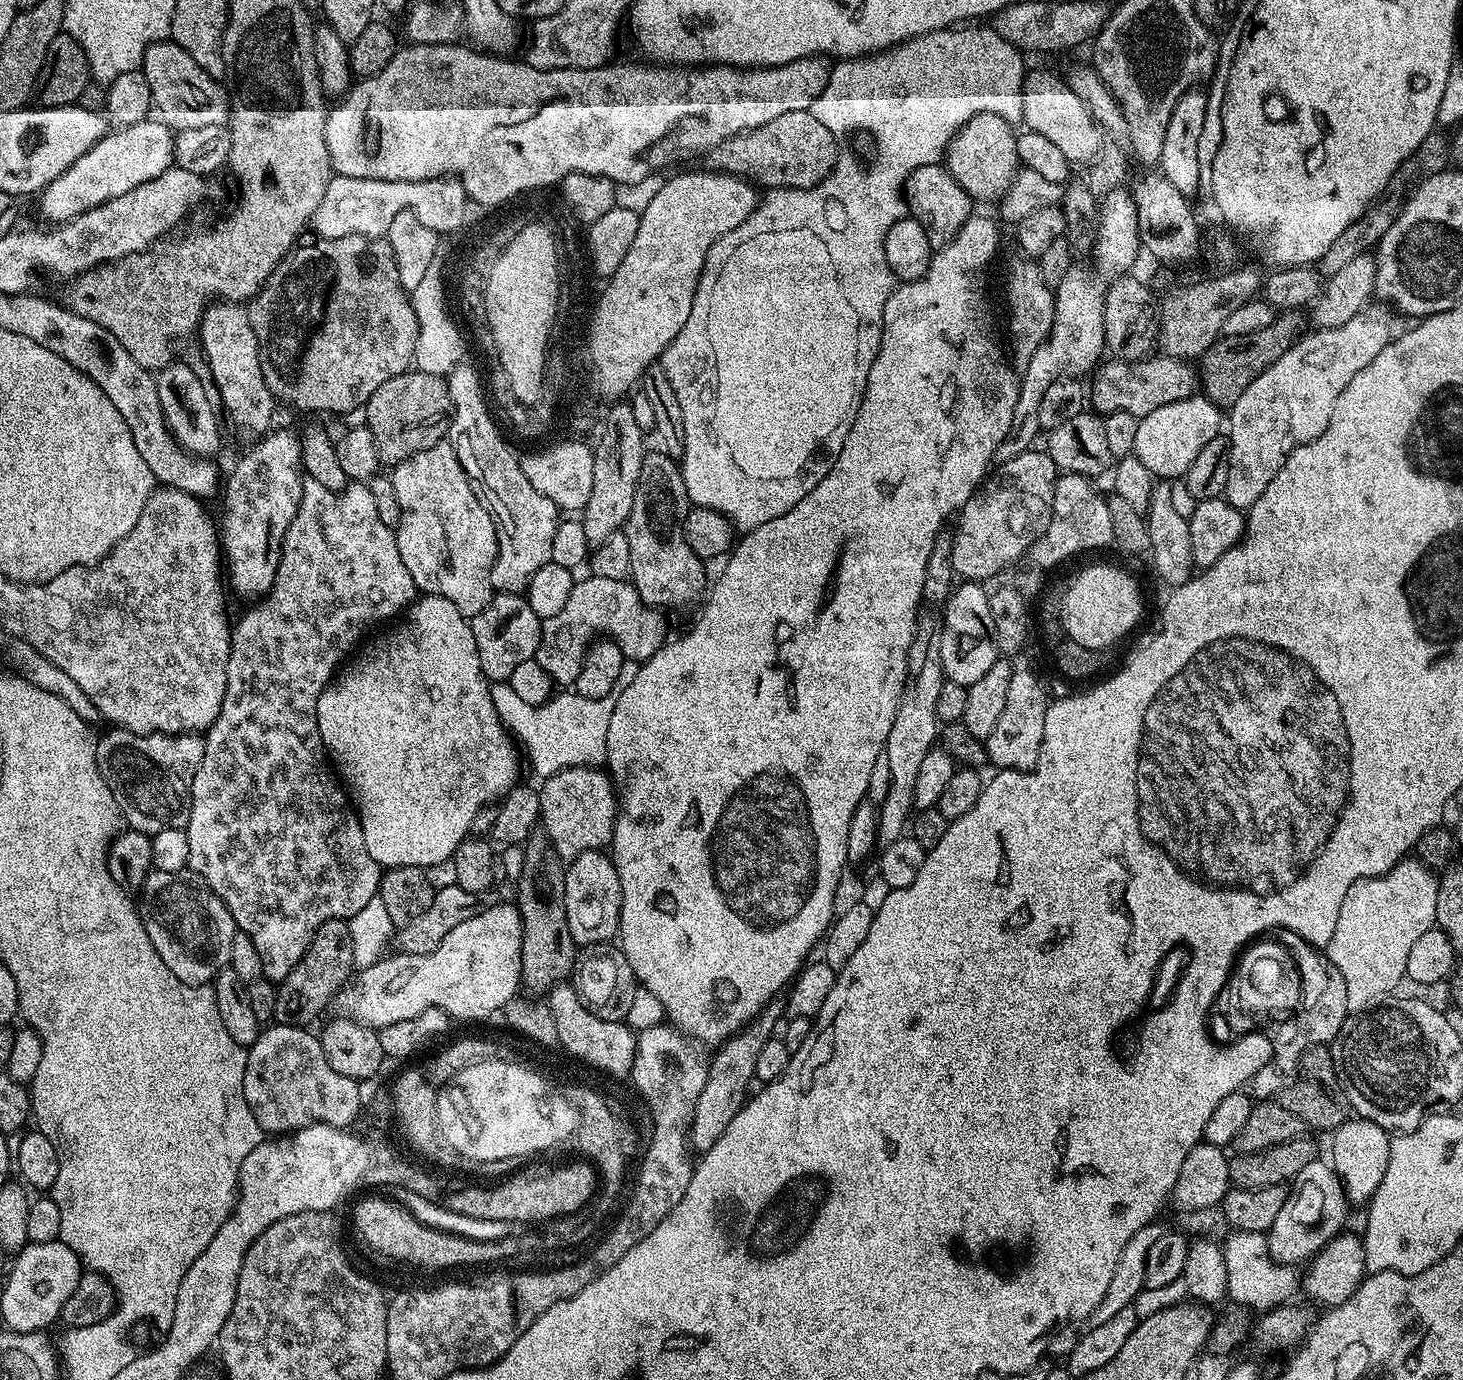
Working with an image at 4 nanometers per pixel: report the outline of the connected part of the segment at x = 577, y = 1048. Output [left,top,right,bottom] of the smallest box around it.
[546,982,637,1078]

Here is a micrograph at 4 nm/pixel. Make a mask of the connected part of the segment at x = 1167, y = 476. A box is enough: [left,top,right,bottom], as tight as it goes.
[1133,394,1222,482]

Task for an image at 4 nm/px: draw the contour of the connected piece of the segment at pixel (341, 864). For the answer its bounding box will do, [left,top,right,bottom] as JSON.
[186,479,418,982]

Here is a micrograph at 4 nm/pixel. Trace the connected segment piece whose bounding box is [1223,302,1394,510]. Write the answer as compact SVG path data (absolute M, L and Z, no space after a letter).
M1372 302L1342 326L1321 328L1301 335L1292 348L1286 350L1282 358L1278 358L1278 362L1274 362L1265 372L1258 374L1258 378L1254 378L1250 386L1246 386L1242 398L1238 398L1238 402L1232 404L1230 409L1232 417L1229 420L1227 417L1226 420L1226 435L1232 445L1232 453L1230 474L1224 487L1223 499L1241 510L1252 508L1254 502L1262 498L1266 486L1274 482L1274 474L1282 470L1288 455L1298 446L1318 438L1318 434L1326 430L1330 414L1334 414L1338 394L1342 394L1342 390L1350 386L1350 378L1354 378L1358 370L1366 370L1366 366L1370 366L1370 362L1374 362L1374 358L1378 358L1378 354L1382 354L1382 350L1393 340L1393 313L1391 311L1388 313L1387 310L1389 311L1383 303Z

